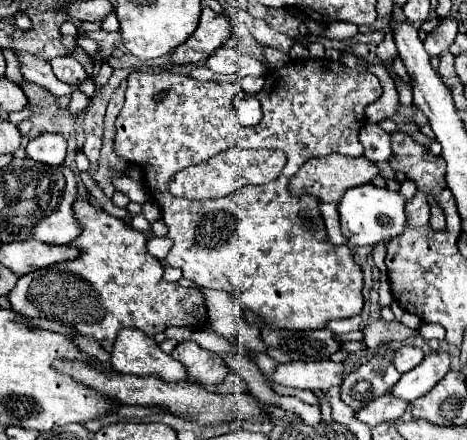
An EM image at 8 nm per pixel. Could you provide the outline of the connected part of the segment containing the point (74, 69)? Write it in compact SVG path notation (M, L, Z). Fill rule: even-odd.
M63 55L63 57L55 57L51 59L51 67L53 67L53 73L59 81L65 81L69 85L79 85L81 81L87 79L87 73L83 69L83 65L73 59L71 55Z

